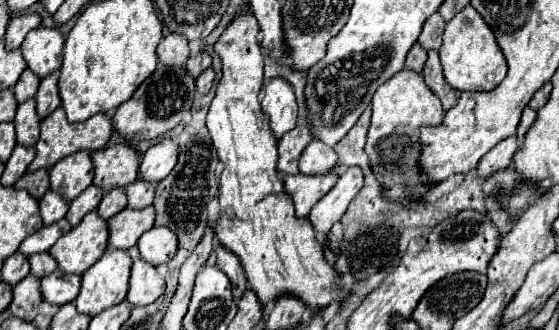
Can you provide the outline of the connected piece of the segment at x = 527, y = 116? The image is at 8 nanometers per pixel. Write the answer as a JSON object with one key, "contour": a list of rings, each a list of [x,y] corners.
{"contour":[[[526,106],[526,110],[522,112],[522,120],[520,120],[520,124],[518,124],[518,140],[522,142],[522,138],[524,138],[524,134],[526,134],[526,130],[532,126],[532,122],[536,120],[536,110],[532,110],[532,108],[528,108]]]}

